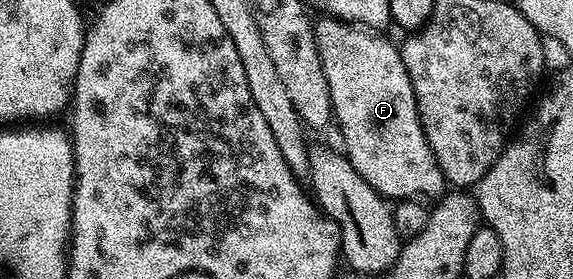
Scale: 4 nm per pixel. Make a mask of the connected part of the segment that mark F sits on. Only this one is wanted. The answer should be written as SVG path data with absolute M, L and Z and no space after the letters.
M333 18L314 24L336 128L338 124L342 131L341 147L356 166L356 174L387 201L441 197L448 185L422 129L416 94L408 70L404 70L399 45L382 35L386 34Z

